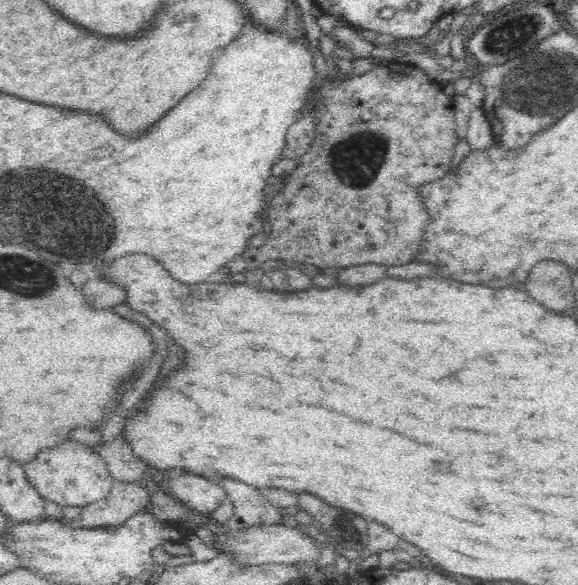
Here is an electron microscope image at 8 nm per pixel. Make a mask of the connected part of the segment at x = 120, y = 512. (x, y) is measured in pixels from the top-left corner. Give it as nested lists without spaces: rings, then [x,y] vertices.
[[[113,480],[110,495],[106,499],[82,506],[79,516],[67,520],[68,524],[74,529],[119,526],[142,508],[149,507],[148,490],[140,482]]]

